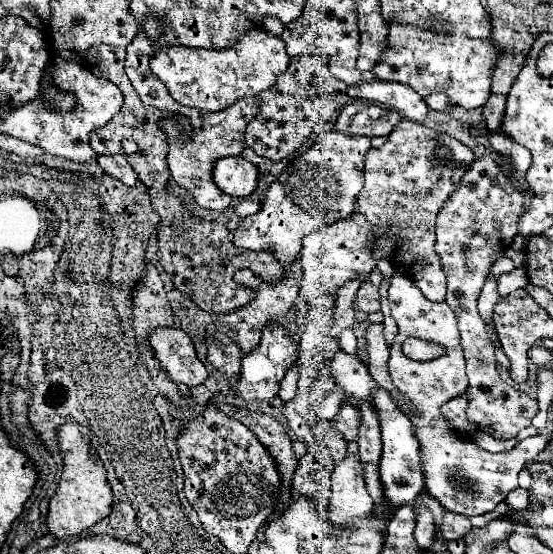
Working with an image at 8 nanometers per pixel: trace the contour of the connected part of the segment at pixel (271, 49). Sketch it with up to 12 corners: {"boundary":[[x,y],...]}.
{"boundary":[[263,29],[227,49],[159,47],[151,71],[187,107],[221,111],[289,65]]}

